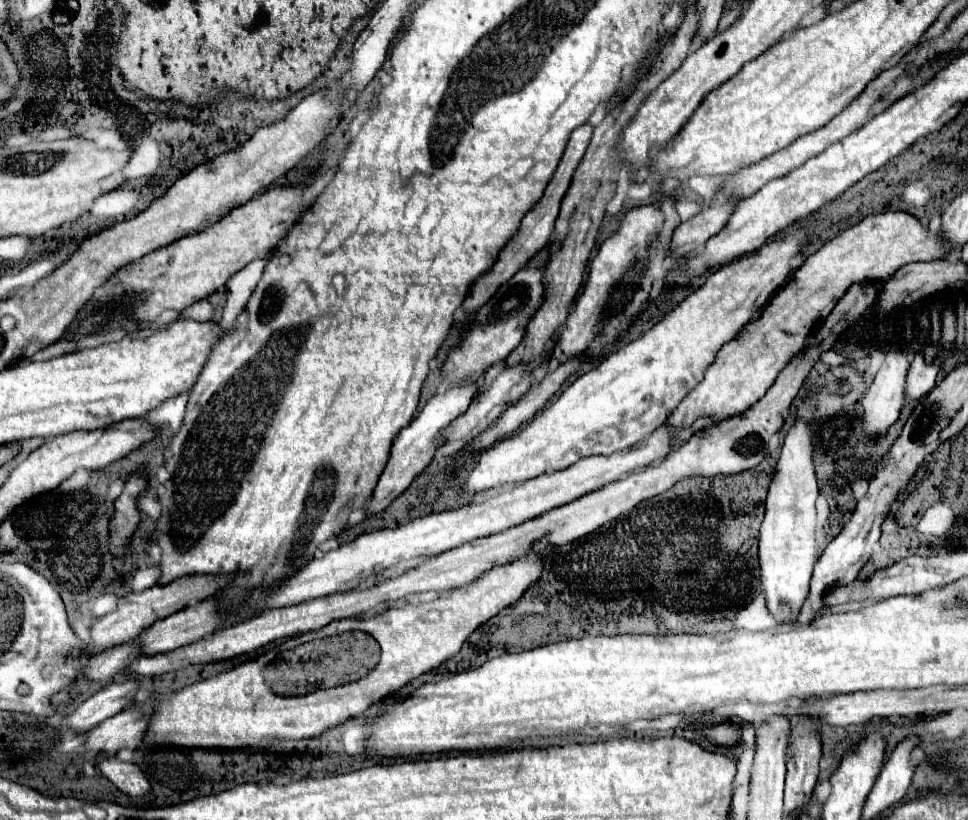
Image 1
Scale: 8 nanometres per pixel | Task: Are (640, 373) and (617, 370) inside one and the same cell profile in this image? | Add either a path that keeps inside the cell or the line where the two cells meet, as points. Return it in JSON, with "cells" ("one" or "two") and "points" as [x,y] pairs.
{"cells":"one","points":[[621,366]]}

